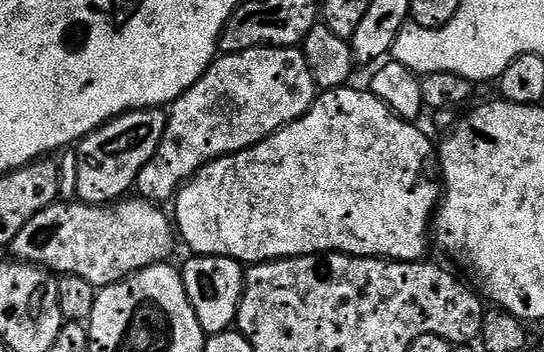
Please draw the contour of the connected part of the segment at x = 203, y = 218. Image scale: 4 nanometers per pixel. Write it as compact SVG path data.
M341 88L323 91L310 109L297 122L263 138L256 146L237 154L218 158L203 166L194 178L185 182L174 199L174 222L179 235L188 241L193 255L209 254L233 258L241 264L277 262L280 258L301 258L307 254L353 254L355 258L387 258L393 262L418 262L425 257L430 242L430 227L442 202L442 171L438 165L438 150L411 121L400 118L377 94L364 90Z

